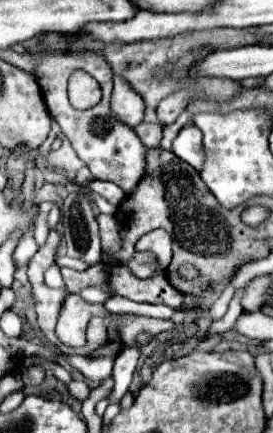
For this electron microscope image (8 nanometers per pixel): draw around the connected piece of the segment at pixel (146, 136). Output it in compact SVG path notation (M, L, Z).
M141 122L137 128L135 128L135 132L137 132L137 136L139 136L139 140L147 146L147 148L159 148L159 144L161 144L161 124L147 124L147 122Z

